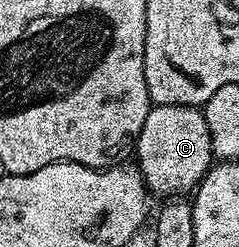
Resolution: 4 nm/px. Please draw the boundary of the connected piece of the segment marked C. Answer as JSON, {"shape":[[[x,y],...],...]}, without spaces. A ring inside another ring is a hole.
{"shape":[[[152,105],[149,116],[145,116],[145,124],[133,154],[139,157],[137,165],[152,195],[183,196],[186,190],[187,193],[194,191],[213,165],[209,124],[205,124],[202,109],[193,106]]]}

